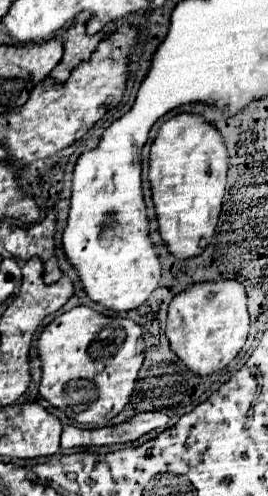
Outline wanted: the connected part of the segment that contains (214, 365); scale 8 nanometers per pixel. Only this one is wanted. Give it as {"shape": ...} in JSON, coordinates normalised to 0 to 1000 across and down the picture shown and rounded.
{"shape":[[[881,563],[821,571],[754,571],[657,595],[627,623],[619,679],[657,720],[739,760],[791,756],[858,736],[858,728],[903,708],[933,667],[933,643],[918,627],[918,587]]]}

